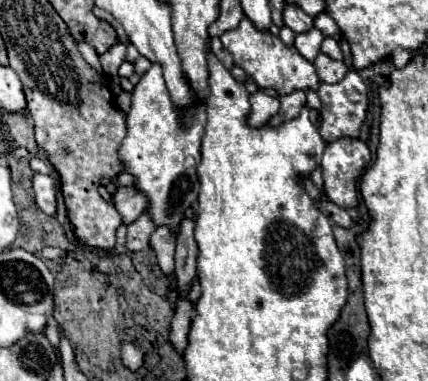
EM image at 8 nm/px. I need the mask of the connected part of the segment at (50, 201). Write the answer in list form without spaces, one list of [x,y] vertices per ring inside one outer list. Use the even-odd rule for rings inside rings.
[[[33,174],[33,194],[35,194],[35,204],[47,214],[55,214],[55,182],[51,176],[43,174]]]

